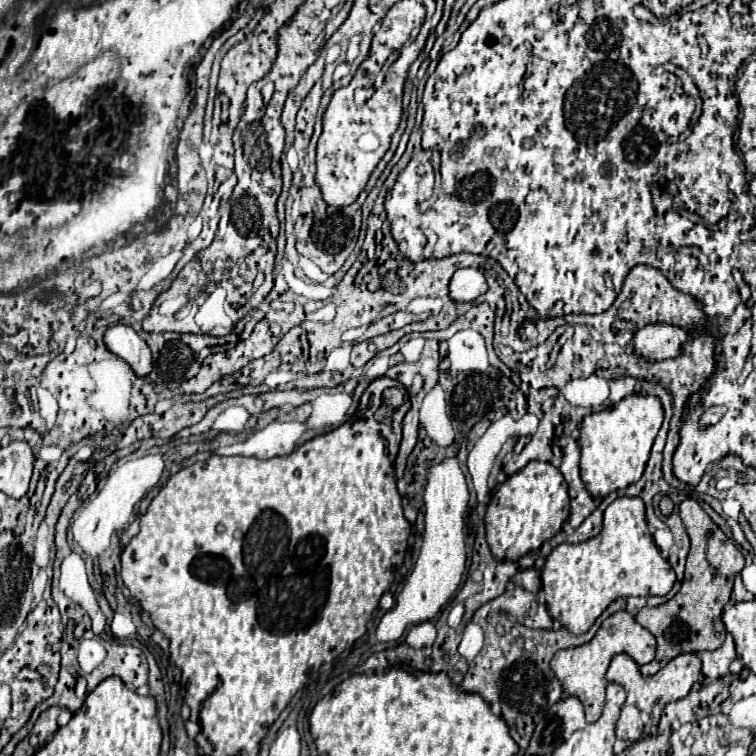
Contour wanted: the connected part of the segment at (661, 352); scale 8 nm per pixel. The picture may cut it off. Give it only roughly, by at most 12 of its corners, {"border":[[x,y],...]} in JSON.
{"border":[[653,323],[636,331],[637,357],[665,361],[683,353],[685,329]]}

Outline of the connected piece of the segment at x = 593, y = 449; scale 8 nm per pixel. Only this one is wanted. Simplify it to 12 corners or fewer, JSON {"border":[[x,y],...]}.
{"border":[[657,397],[587,415],[577,440],[593,497],[637,483],[663,423]]}

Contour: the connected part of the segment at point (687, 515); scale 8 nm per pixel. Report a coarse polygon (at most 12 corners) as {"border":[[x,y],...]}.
{"border":[[695,499],[679,505],[691,539],[683,587],[643,607],[637,623],[657,639],[655,675],[681,653],[713,651],[737,545]]}

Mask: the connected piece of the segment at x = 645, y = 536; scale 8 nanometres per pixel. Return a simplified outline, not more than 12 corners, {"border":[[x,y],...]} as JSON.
{"border":[[639,497],[541,571],[549,615],[585,633],[617,597],[665,595],[675,571]]}

